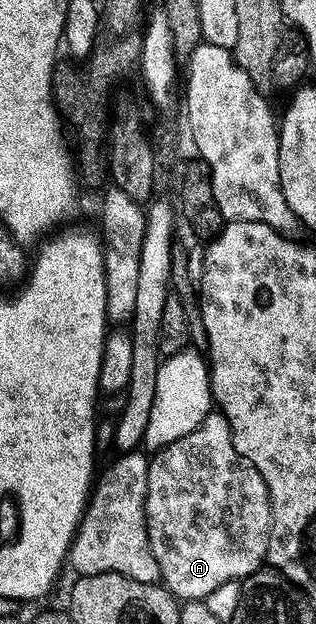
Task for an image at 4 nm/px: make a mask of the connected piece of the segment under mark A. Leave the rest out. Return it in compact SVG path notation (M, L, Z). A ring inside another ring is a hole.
M212 410L208 412L207 417L205 417L193 431L189 434L185 434L185 438L177 438L177 442L173 442L169 446L158 449L158 451L150 457L147 465L146 510L147 533L149 534L151 549L157 558L159 575L162 583L180 601L206 601L207 596L213 594L213 590L217 590L217 586L221 586L221 582L229 582L230 580L242 581L243 577L251 576L254 572L258 572L264 567L267 558L269 538L271 537L271 503L269 502L269 494L267 493L267 487L259 471L257 471L245 457L241 454L237 454L237 450L233 446L233 438L231 437L231 427L223 416L222 411Z

